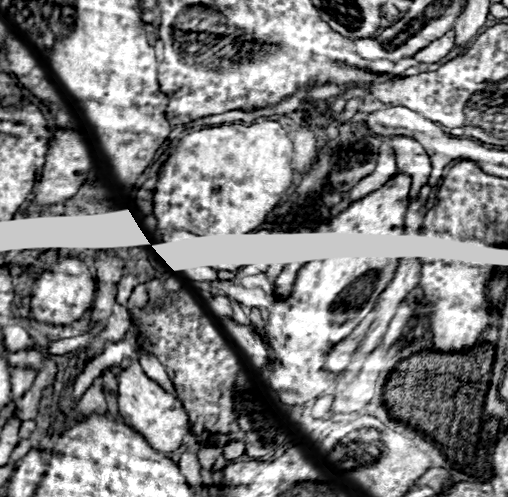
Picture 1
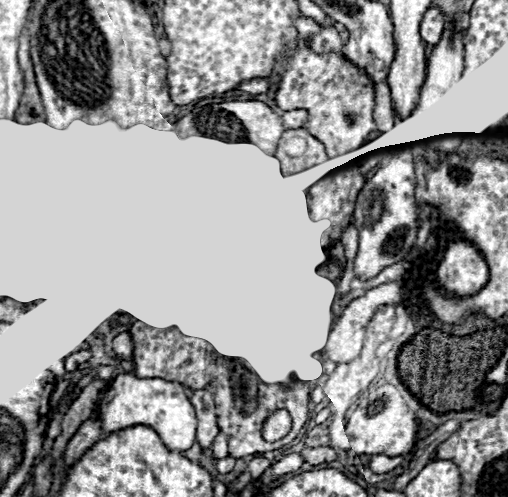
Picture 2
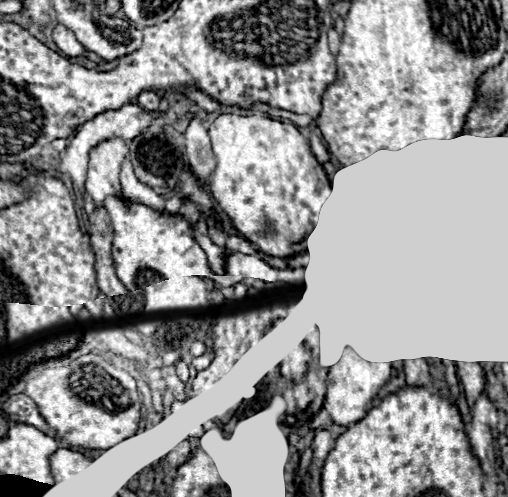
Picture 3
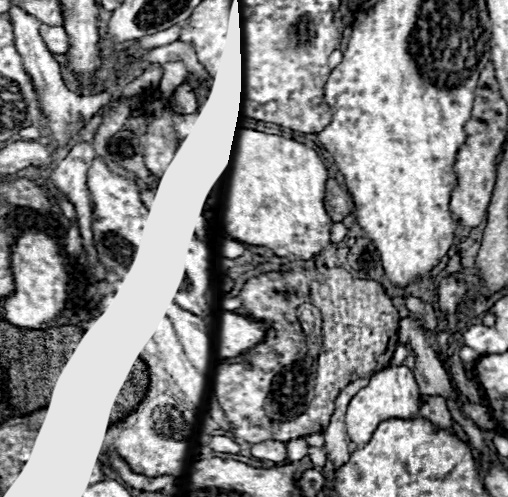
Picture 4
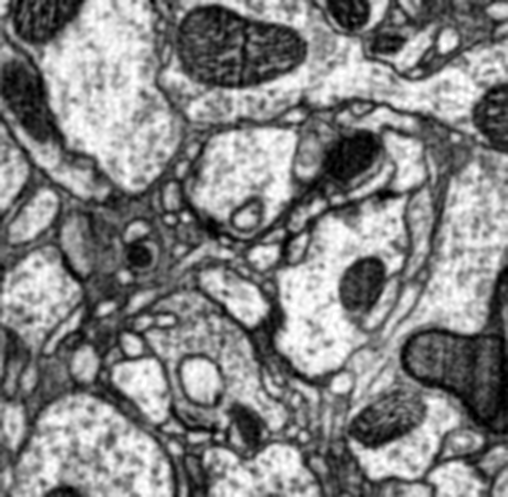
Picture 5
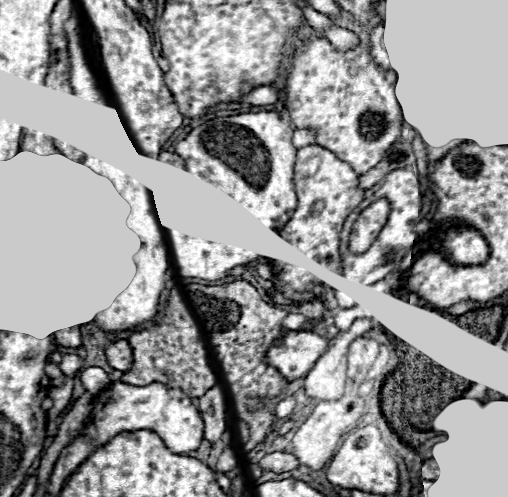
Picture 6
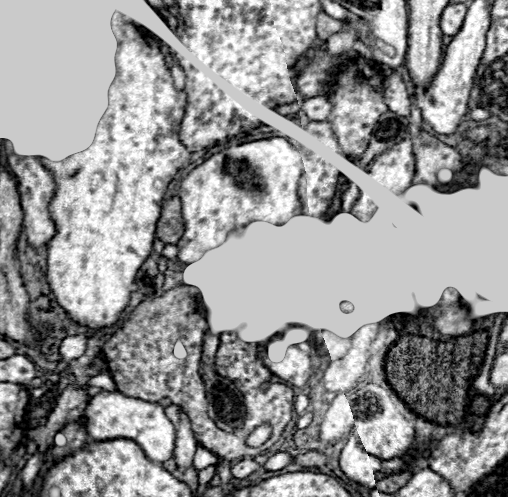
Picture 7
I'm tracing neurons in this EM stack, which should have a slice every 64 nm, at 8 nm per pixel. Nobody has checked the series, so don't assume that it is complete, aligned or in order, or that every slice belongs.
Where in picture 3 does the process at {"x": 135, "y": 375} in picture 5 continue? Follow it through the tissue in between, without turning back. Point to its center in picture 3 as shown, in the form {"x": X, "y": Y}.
{"x": 356, "y": 374}

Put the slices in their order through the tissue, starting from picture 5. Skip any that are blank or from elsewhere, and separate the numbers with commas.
5, 3, 1, 4, 7, 2, 6

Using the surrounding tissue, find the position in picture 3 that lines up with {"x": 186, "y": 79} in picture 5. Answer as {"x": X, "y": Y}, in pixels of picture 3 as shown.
{"x": 317, "y": 66}

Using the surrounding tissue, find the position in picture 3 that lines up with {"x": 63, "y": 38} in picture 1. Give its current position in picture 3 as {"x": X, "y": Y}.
{"x": 434, "y": 44}

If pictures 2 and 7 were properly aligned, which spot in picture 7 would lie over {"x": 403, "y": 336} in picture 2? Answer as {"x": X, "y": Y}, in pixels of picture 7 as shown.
{"x": 386, "y": 341}

